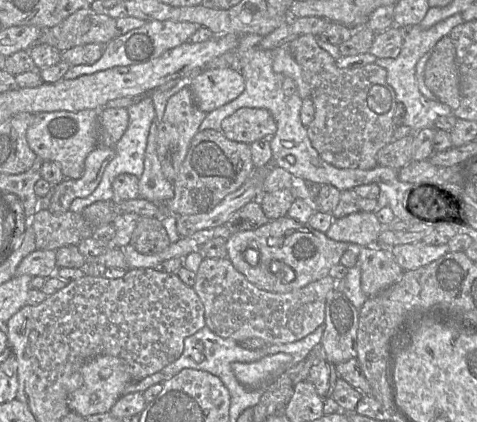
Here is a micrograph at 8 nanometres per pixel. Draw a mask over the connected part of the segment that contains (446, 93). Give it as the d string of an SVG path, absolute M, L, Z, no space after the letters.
M445 36L428 53L423 71L424 83L440 103L454 111L460 104L455 46L450 37Z

